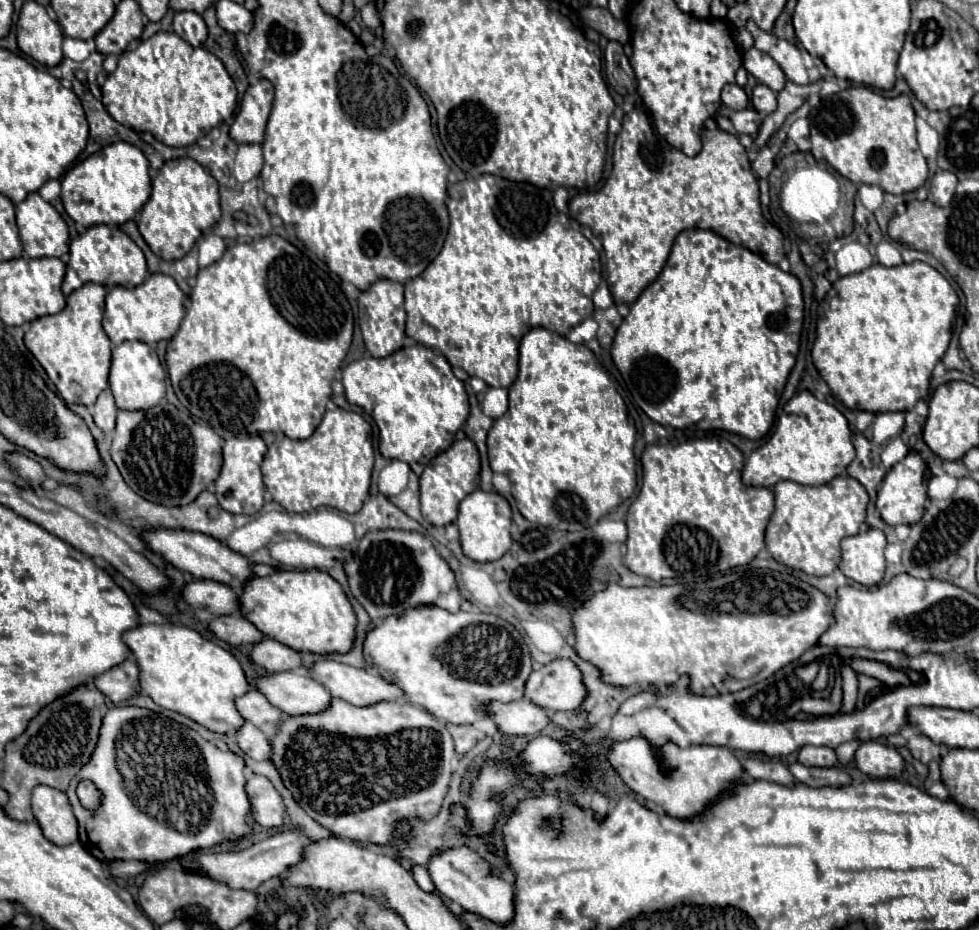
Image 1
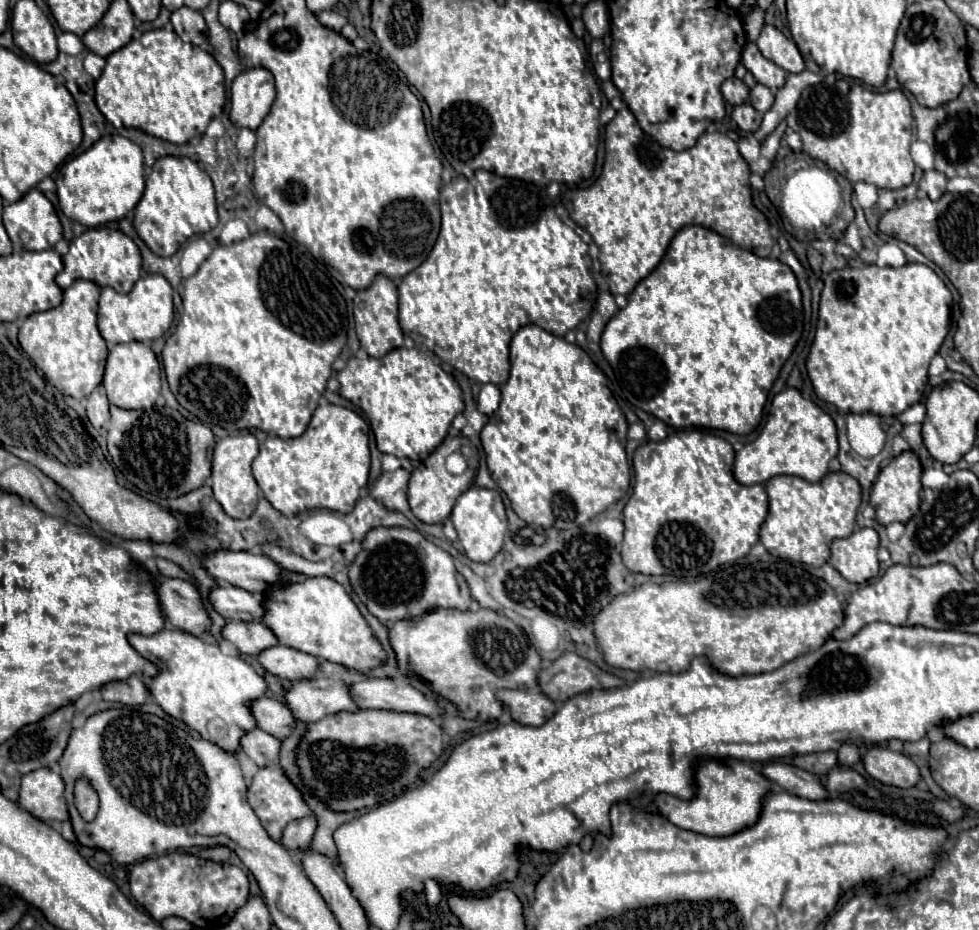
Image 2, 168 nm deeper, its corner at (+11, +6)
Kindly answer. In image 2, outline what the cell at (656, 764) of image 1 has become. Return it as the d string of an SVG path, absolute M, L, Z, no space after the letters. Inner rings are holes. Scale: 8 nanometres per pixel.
M701 760L697 766L697 796L687 802L671 794L659 794L657 808L679 828L693 830L705 836L731 836L753 826L759 820L769 788L769 780L765 780L765 776L753 770L747 762L729 760L727 764L721 760Z

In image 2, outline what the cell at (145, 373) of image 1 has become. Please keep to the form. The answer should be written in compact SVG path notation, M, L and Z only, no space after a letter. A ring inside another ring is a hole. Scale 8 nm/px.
M127 342L127 344L113 346L109 350L103 386L113 406L127 408L127 410L151 408L157 396L161 394L161 368L159 368L155 352L143 342Z

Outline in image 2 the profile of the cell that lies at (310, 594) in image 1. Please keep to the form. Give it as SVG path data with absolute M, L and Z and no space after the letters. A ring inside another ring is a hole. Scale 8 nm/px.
M309 578L305 582L291 582L287 586L277 584L273 598L265 600L265 608L267 612L263 616L263 624L273 630L283 646L337 662L363 676L367 676L387 656L357 604L351 600L345 588L331 578Z

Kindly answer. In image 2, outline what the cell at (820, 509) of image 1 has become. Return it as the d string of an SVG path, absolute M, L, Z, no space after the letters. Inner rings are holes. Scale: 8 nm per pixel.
M829 472L819 482L807 482L799 476L775 476L767 482L767 494L769 494L769 514L761 526L761 544L777 558L787 558L795 562L803 562L809 566L823 566L831 552L829 544L835 538L851 536L855 530L855 514L861 504L861 486L859 482L845 474L845 472Z

